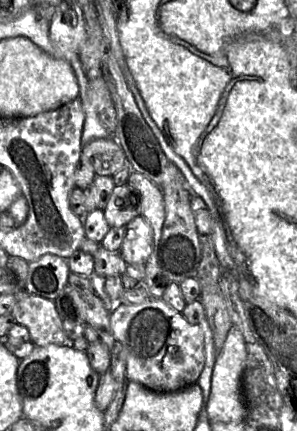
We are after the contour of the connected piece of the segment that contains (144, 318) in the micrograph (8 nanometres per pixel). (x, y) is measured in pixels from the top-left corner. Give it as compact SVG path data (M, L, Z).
M150 298L140 304L115 304L110 325L115 340L126 350L126 381L135 381L158 393L176 392L197 382L205 364L203 331L162 298Z

